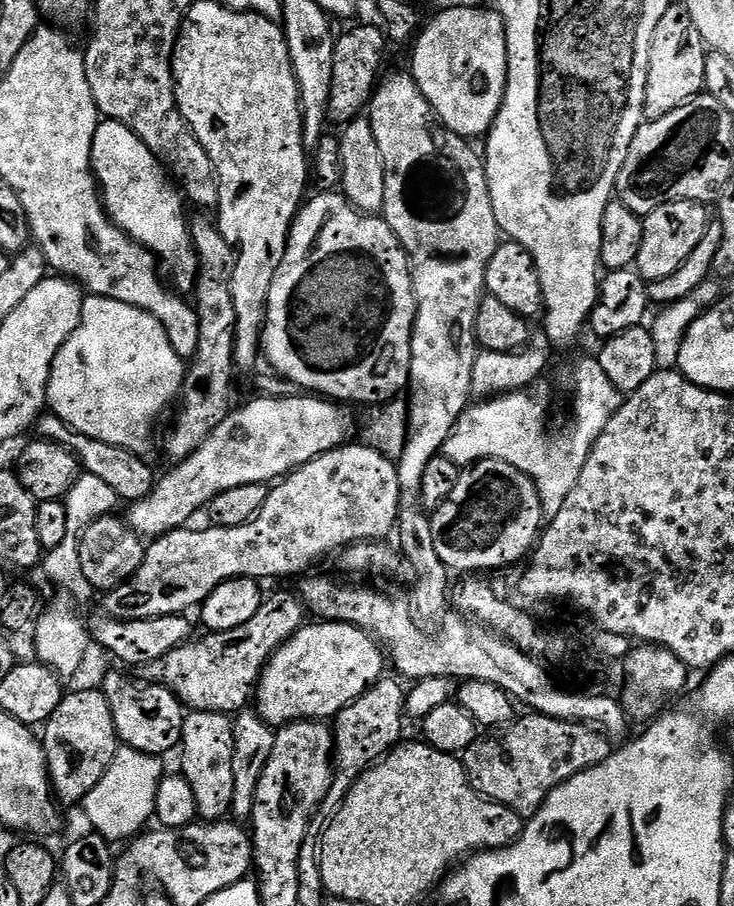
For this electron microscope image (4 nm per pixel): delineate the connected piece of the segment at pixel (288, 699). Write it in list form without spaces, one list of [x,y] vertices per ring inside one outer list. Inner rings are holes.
[[[305,623],[262,670],[254,693],[254,711],[273,726],[293,724],[295,720],[327,721],[373,688],[385,675],[384,664],[386,668],[386,652],[380,641],[358,626]]]

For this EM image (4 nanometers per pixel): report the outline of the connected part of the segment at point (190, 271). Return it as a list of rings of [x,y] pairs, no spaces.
[[[105,119],[96,128],[94,134],[92,170],[96,174],[96,182],[100,186],[100,194],[104,208],[108,211],[109,220],[118,225],[130,239],[136,240],[143,248],[153,252],[167,271],[168,268],[172,271],[171,283],[175,291],[181,294],[191,293],[196,287],[197,277],[200,274],[200,259],[196,256],[196,247],[192,245],[189,217],[187,215],[184,217],[185,197],[164,165],[129,128],[122,126],[116,120]]]

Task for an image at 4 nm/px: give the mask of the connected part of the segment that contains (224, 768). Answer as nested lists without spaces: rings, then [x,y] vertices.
[[[189,711],[184,718],[178,757],[184,780],[194,790],[196,814],[204,822],[220,822],[231,813],[234,802],[234,734],[231,715],[223,712]]]

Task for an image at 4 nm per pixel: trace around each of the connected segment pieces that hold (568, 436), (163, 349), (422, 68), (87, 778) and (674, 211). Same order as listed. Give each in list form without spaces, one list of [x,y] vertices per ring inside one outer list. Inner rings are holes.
[[[599,359],[580,360],[572,368],[572,417],[561,432],[551,432],[548,429],[548,399],[551,398],[552,392],[548,388],[540,387],[521,388],[519,391],[505,392],[503,395],[494,395],[476,402],[480,404],[473,403],[458,418],[450,438],[444,443],[442,454],[450,458],[450,462],[461,466],[471,466],[479,460],[510,462],[510,466],[522,470],[522,474],[526,474],[526,478],[534,482],[544,515],[551,518],[558,514],[558,510],[562,510],[566,498],[570,498],[570,490],[574,490],[594,442],[600,437],[602,430],[606,430],[606,422],[610,422],[614,414],[618,414],[626,396],[616,389],[610,378],[606,378]]]
[[[89,295],[80,325],[52,363],[46,404],[75,432],[140,454],[152,436],[156,419],[179,397],[185,371],[185,357],[170,346],[166,330],[149,312]]]
[[[448,8],[445,12],[440,12],[432,21],[423,25],[422,31],[417,35],[414,41],[412,52],[412,68],[410,75],[416,80],[416,85],[422,90],[422,94],[430,102],[430,106],[435,110],[440,121],[448,127],[451,132],[456,132],[465,138],[472,136],[483,137],[492,128],[494,118],[504,101],[504,88],[508,85],[508,47],[506,46],[506,30],[504,29],[504,19],[500,16],[499,11],[492,10],[487,12],[484,8]]]
[[[84,688],[81,692],[69,691],[61,700],[58,710],[42,728],[42,743],[44,753],[48,756],[48,774],[51,787],[55,795],[60,796],[68,804],[79,805],[102,782],[102,774],[108,772],[108,768],[118,758],[118,741],[116,739],[116,727],[114,726],[114,714],[110,714],[110,702],[106,702],[103,691],[92,688]]]
[[[683,200],[658,206],[658,210],[643,217],[642,250],[634,265],[635,271],[649,282],[674,274],[674,270],[678,270],[678,266],[682,266],[682,262],[694,254],[694,246],[702,242],[710,223],[708,211],[705,205],[694,200]]]

